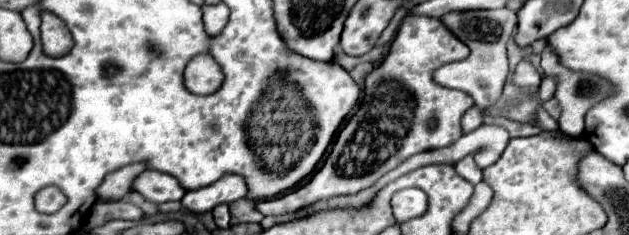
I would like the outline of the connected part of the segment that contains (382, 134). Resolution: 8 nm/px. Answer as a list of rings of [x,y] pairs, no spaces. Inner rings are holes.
[[[407,16],[395,36],[385,60],[365,76],[365,96],[359,110],[341,128],[325,164],[313,178],[271,200],[259,200],[255,208],[265,214],[287,214],[307,204],[339,194],[355,194],[375,184],[385,172],[397,168],[403,160],[425,150],[449,146],[463,136],[461,116],[473,106],[465,92],[441,88],[433,82],[433,70],[469,56],[469,48],[457,40],[437,18]],[[435,120],[431,128],[429,122]]]

